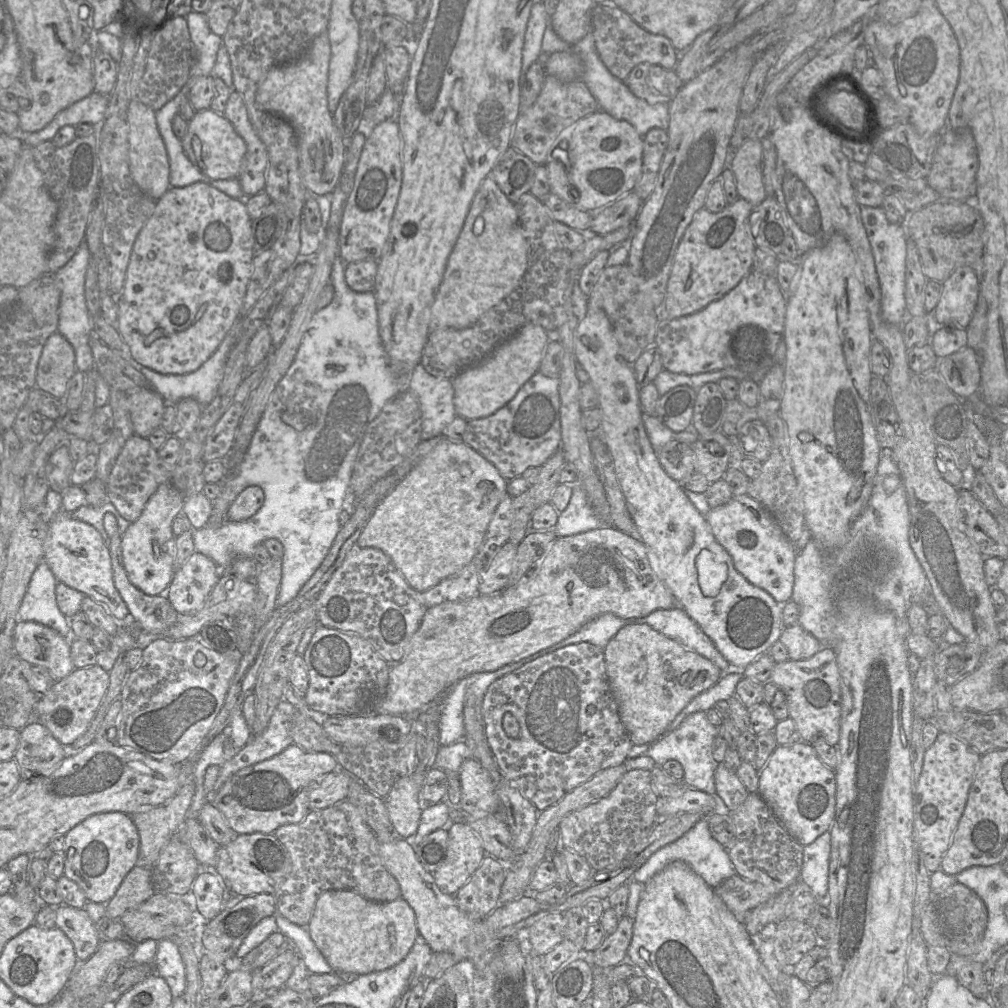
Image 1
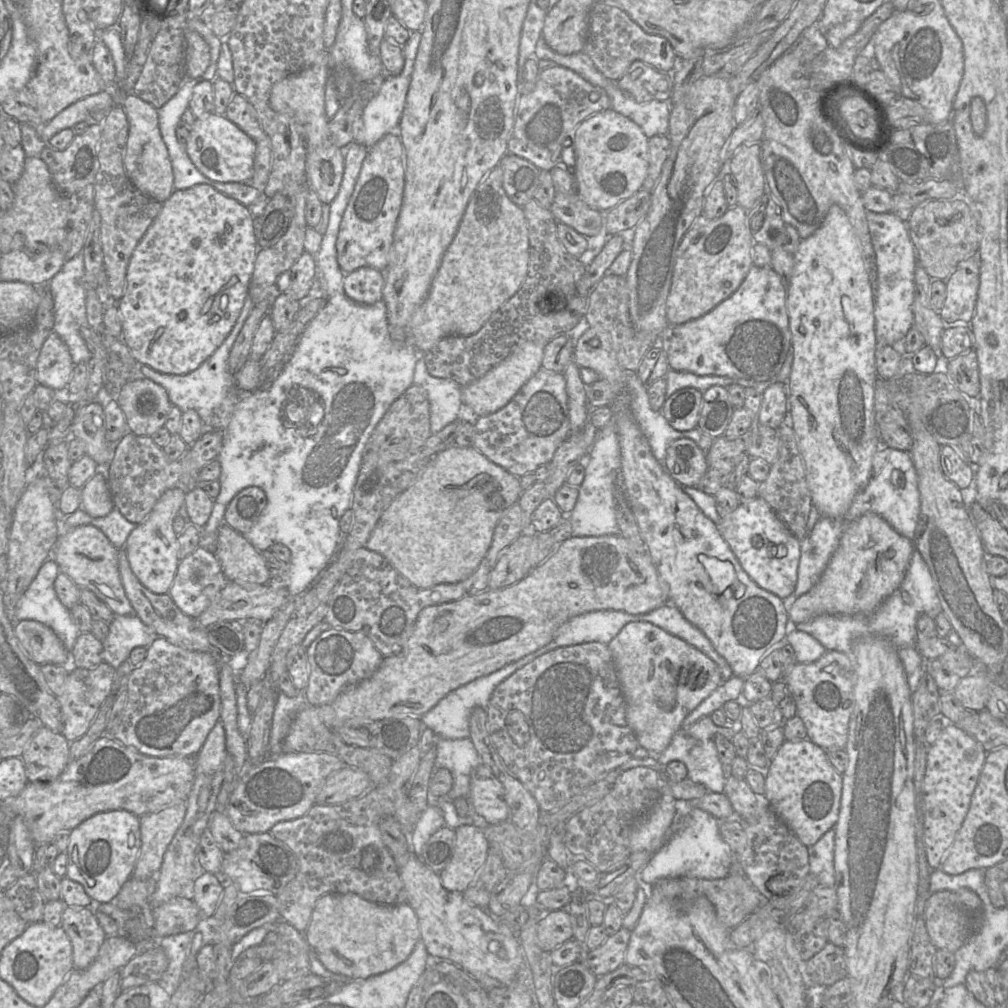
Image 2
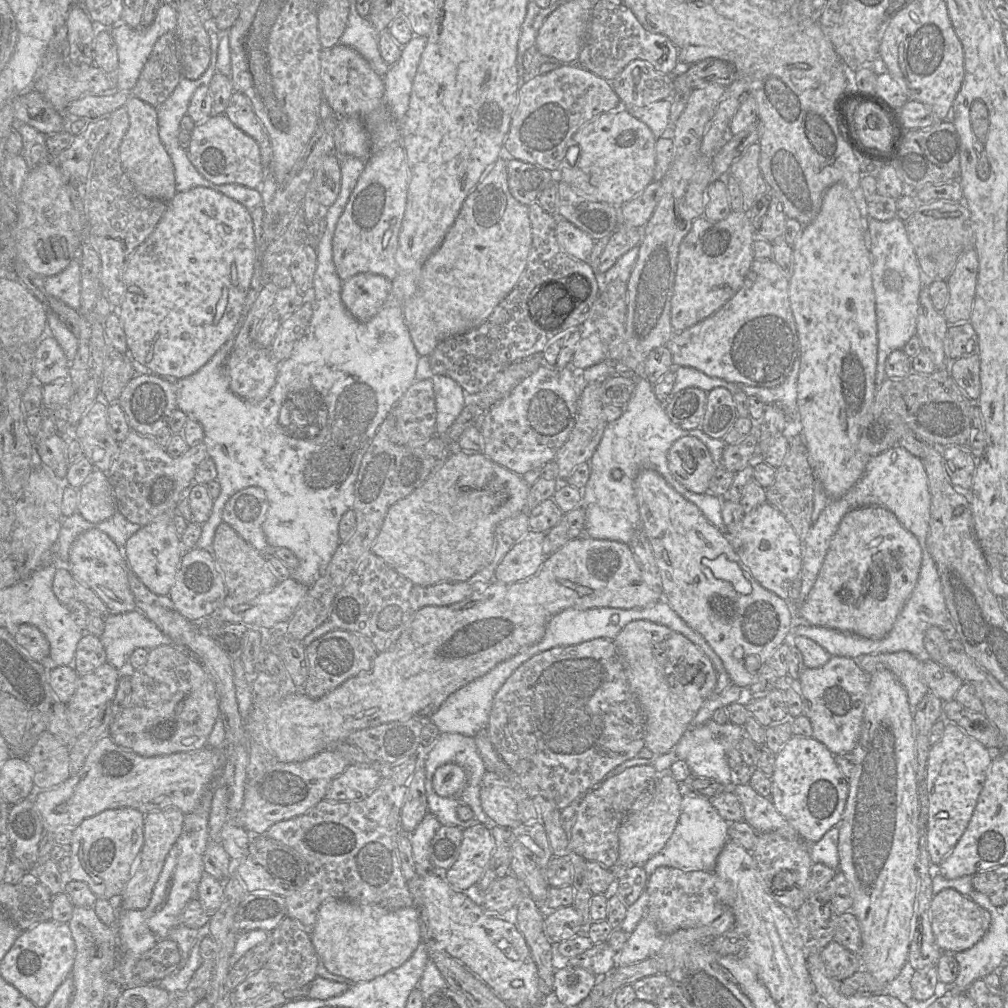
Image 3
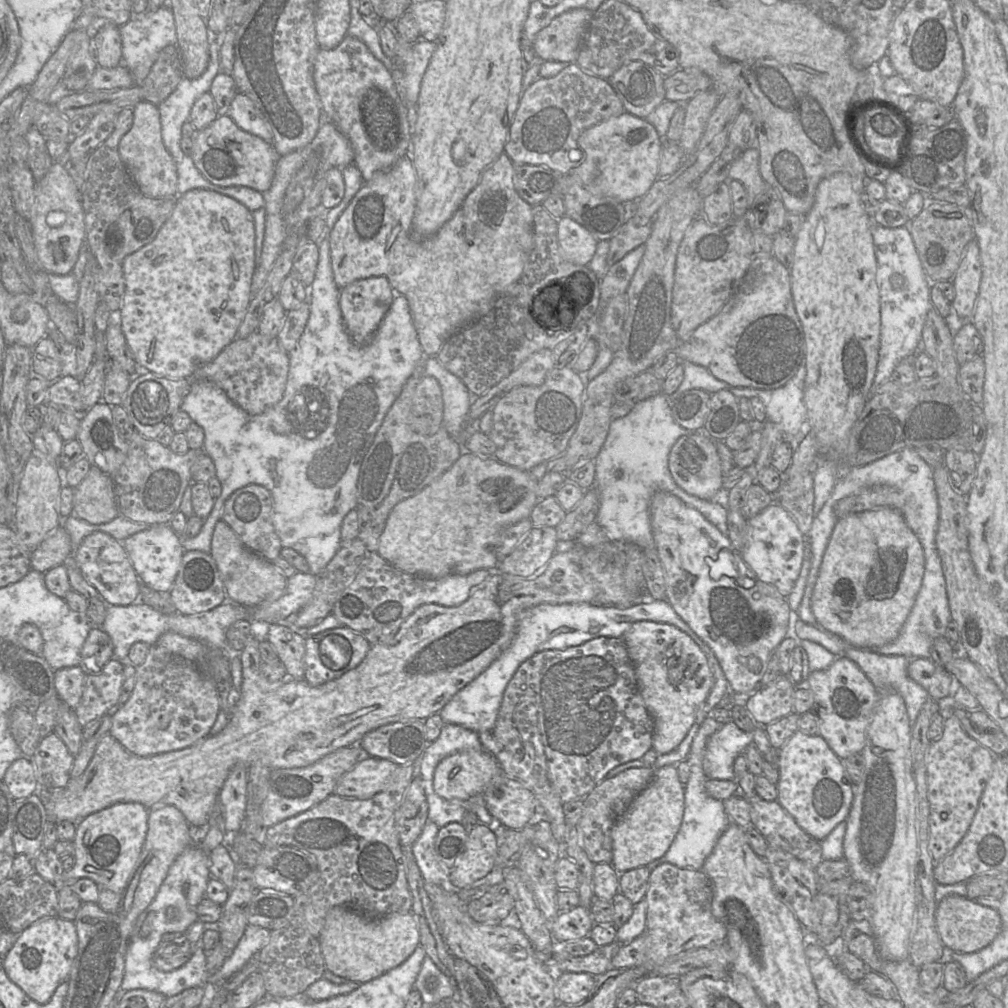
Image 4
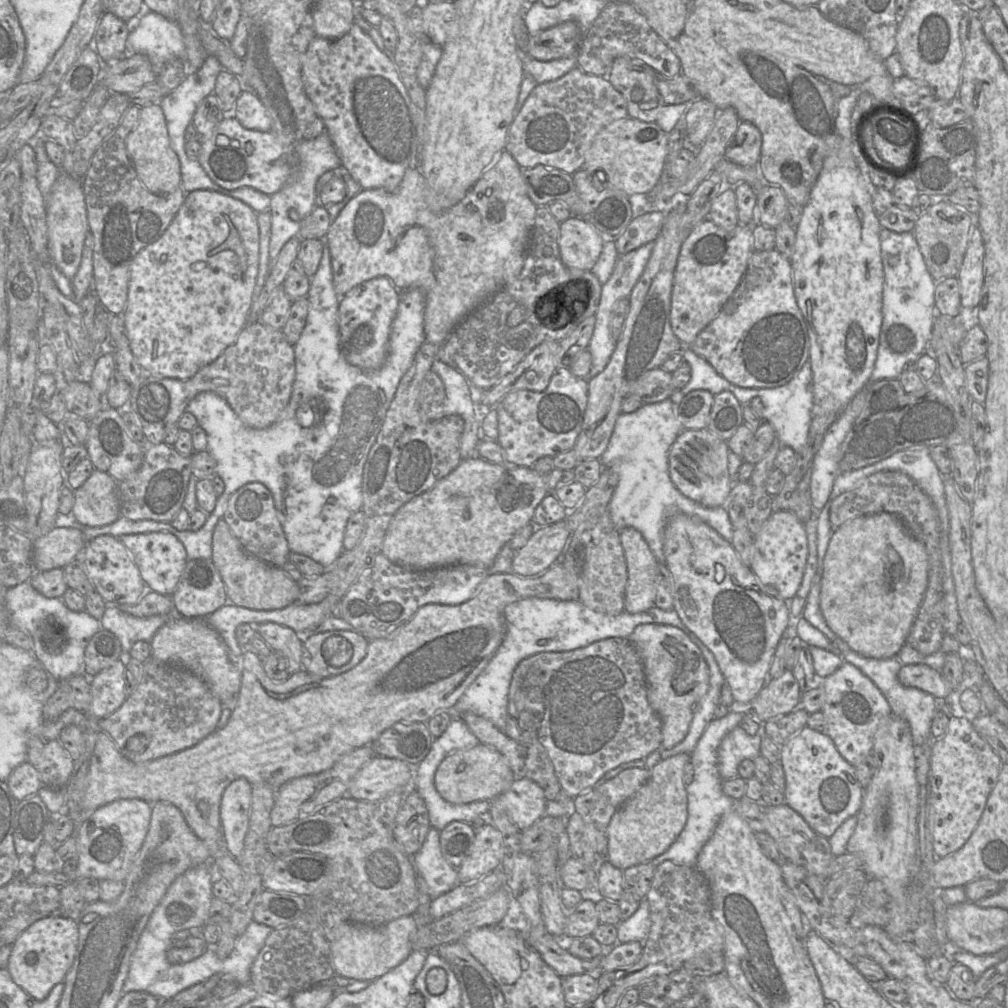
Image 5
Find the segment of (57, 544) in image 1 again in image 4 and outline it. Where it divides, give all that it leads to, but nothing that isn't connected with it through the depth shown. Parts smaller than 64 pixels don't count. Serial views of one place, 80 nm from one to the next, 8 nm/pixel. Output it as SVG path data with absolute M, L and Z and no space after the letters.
M93 532L83 539L74 559L85 580L99 592L107 605L128 606L139 600L140 579L122 542L105 532Z

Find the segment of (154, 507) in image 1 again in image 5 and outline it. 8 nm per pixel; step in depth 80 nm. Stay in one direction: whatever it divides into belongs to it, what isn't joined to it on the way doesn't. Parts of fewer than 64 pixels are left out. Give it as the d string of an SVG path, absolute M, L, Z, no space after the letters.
M168 532L129 534L122 535L118 539L132 556L147 588L163 595L172 595L188 561L185 547L181 541Z

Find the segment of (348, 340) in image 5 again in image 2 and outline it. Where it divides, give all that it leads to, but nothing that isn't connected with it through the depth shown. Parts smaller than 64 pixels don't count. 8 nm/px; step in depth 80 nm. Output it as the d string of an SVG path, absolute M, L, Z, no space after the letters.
M360 267L344 274L344 293L357 304L373 305L380 300L383 301L383 287L382 272L372 267Z

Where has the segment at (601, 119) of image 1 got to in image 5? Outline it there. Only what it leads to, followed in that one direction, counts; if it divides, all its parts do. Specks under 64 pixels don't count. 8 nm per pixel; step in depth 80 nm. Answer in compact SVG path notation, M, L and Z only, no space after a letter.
M629 116L615 120L596 135L581 169L601 179L601 183L606 180L628 197L648 195L661 181L665 170L668 135L656 122L643 122Z

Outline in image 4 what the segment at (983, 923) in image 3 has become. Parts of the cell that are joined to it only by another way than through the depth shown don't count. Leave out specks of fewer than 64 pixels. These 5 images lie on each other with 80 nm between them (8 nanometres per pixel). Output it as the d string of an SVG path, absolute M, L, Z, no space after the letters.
M955 894L948 895L937 903L935 919L944 946L957 952L972 953L985 948L1002 929L998 911L982 906L967 896L961 897Z

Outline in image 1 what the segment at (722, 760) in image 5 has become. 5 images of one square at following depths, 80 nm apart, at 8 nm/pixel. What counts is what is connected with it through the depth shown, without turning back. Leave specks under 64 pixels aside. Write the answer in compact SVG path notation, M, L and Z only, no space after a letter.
M695 712L684 719L675 730L665 733L652 743L648 751L641 756L651 757L659 766L663 766L668 760L678 761L683 767L683 781L686 785L714 796L714 772L718 763L712 757L712 742L719 735L720 729L710 724L706 712Z

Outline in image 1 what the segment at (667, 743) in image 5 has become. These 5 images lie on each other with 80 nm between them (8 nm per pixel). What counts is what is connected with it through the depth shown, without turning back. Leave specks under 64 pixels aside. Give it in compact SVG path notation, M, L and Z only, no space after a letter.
M645 623L620 629L604 648L604 656L619 716L636 745L657 741L687 704L721 677L721 670L712 661Z

